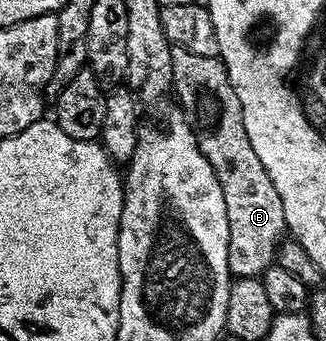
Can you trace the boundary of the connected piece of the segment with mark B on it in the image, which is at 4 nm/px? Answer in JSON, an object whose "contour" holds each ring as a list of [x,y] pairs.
{"contour":[[[171,45],[172,52],[172,87],[173,97],[178,97],[182,105],[185,121],[194,129],[200,152],[212,164],[216,176],[220,180],[220,188],[224,192],[224,208],[228,212],[228,264],[234,278],[257,278],[275,265],[278,248],[287,233],[284,220],[284,204],[280,204],[280,192],[276,192],[276,184],[264,172],[264,164],[260,164],[260,156],[256,156],[256,148],[252,148],[252,140],[248,140],[248,132],[244,132],[244,112],[240,108],[240,96],[236,96],[236,88],[226,71],[221,57],[196,56],[196,52],[188,52],[188,48]]]}

